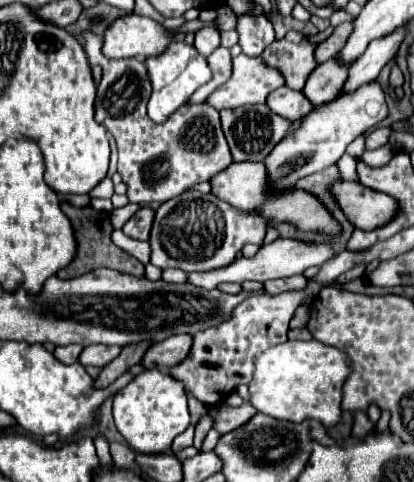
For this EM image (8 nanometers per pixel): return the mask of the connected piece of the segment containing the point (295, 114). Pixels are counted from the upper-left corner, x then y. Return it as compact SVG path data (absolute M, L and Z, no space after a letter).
M281 86L277 90L273 90L269 96L267 96L267 106L287 118L287 120L299 120L303 116L307 116L311 110L313 110L313 104L297 90L289 90L287 86Z

